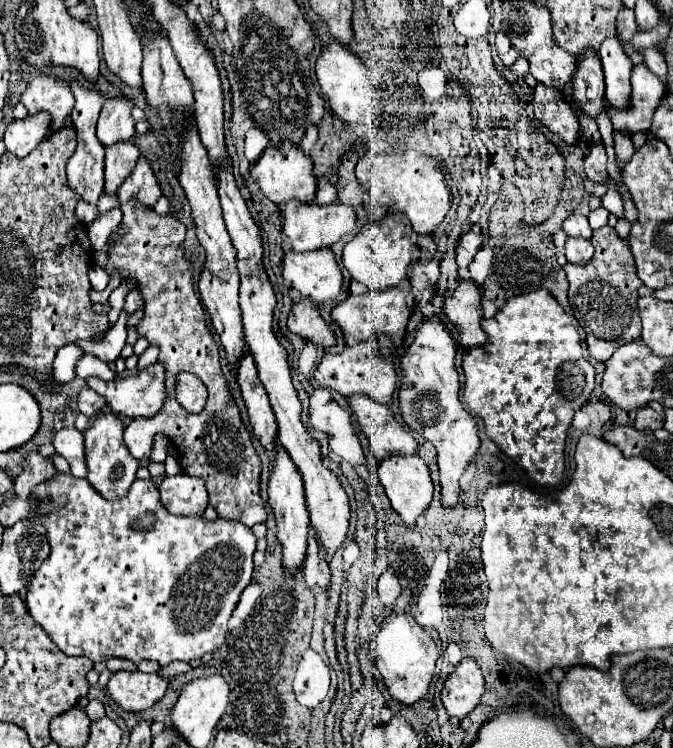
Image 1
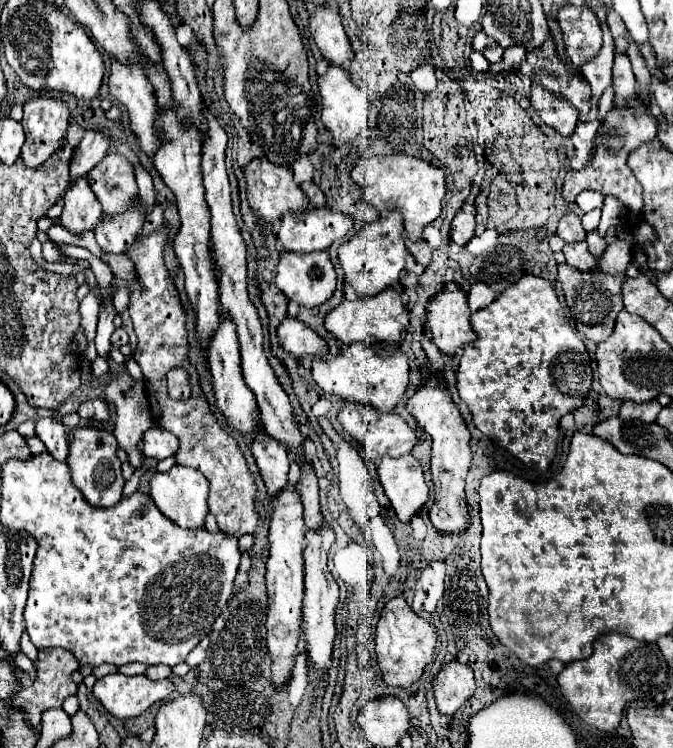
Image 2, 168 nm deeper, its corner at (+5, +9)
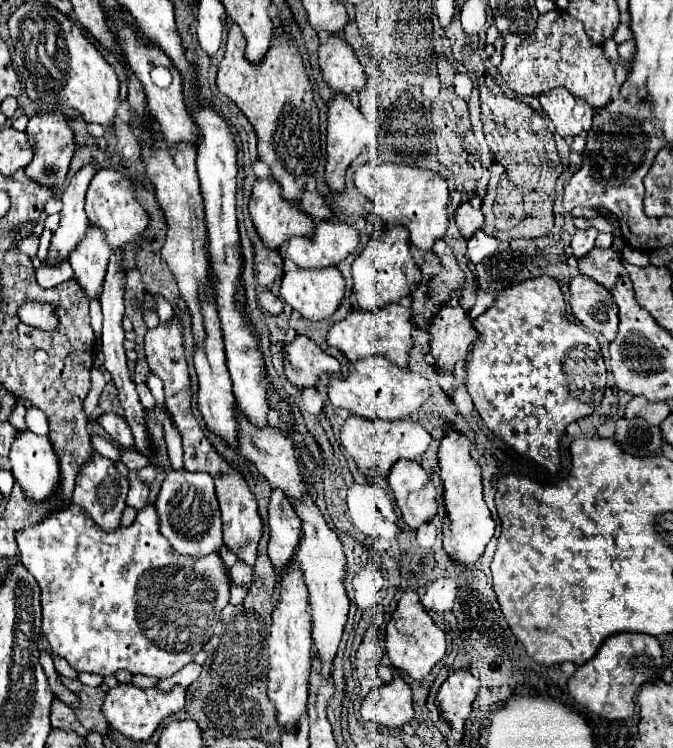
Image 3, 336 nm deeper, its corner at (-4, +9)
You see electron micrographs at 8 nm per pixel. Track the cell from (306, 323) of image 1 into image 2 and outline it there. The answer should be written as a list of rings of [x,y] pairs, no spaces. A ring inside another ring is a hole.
[[[285,316],[285,320],[277,328],[277,336],[281,346],[295,358],[323,356],[329,350],[327,342],[319,334],[315,334],[305,322],[293,316]]]

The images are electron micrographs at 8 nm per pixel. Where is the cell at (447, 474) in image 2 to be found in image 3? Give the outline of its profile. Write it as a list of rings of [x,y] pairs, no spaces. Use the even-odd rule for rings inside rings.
[[[448,430],[448,434],[444,436],[438,450],[438,458],[440,458],[440,478],[444,484],[444,506],[446,506],[446,515],[442,520],[444,550],[456,564],[474,566],[482,558],[486,544],[492,540],[496,528],[490,510],[482,498],[480,466],[470,456],[468,438],[458,434],[456,430]]]

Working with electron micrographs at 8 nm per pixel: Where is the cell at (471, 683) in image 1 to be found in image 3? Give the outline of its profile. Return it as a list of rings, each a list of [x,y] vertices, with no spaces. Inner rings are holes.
[[[470,670],[452,672],[436,694],[436,704],[440,716],[450,724],[450,728],[462,732],[466,718],[470,716],[472,702],[478,694],[480,682],[472,676]]]

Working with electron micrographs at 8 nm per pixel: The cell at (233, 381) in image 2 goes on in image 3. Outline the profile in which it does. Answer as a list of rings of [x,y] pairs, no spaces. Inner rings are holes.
[[[238,414],[238,424],[240,424],[240,436],[238,436],[238,444],[242,446],[242,456],[252,462],[258,472],[270,482],[272,490],[282,490],[286,494],[286,498],[294,504],[298,502],[304,494],[306,494],[306,484],[302,480],[300,474],[300,466],[298,466],[298,456],[296,456],[296,448],[292,444],[292,440],[288,440],[278,428],[270,426],[270,430],[266,430],[266,434],[254,434],[254,430],[250,430],[250,426],[246,426],[246,422],[242,422],[242,414]]]

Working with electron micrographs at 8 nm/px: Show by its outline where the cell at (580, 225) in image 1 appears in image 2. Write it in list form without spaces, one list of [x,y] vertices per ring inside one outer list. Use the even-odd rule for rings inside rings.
[[[573,212],[565,214],[561,220],[559,220],[559,226],[557,226],[557,234],[565,240],[565,242],[581,242],[585,240],[587,232],[583,230],[581,226],[581,218]]]

